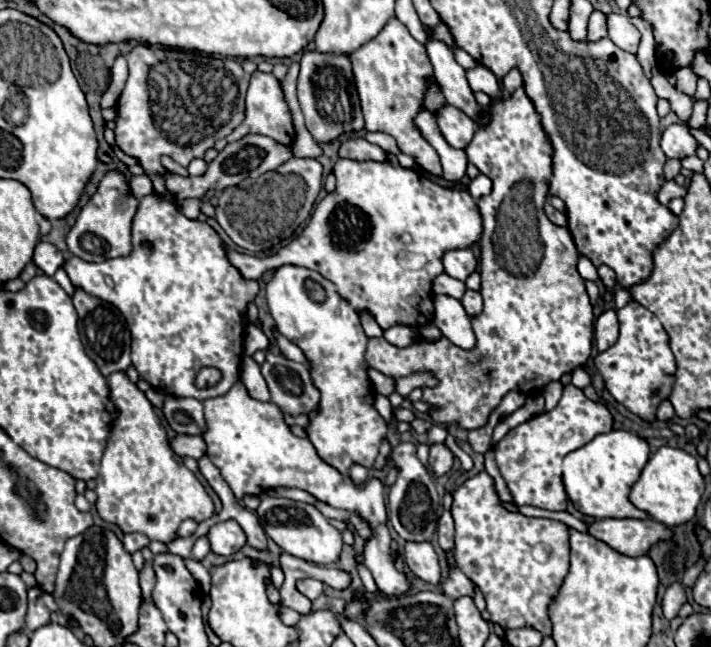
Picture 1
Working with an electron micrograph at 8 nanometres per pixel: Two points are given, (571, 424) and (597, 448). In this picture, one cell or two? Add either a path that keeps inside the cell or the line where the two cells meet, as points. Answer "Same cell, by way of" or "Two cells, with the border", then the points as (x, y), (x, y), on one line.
Two cells, with the border (562, 470), (563, 458), (569, 452), (585, 446), (595, 436), (611, 432), (616, 427)

